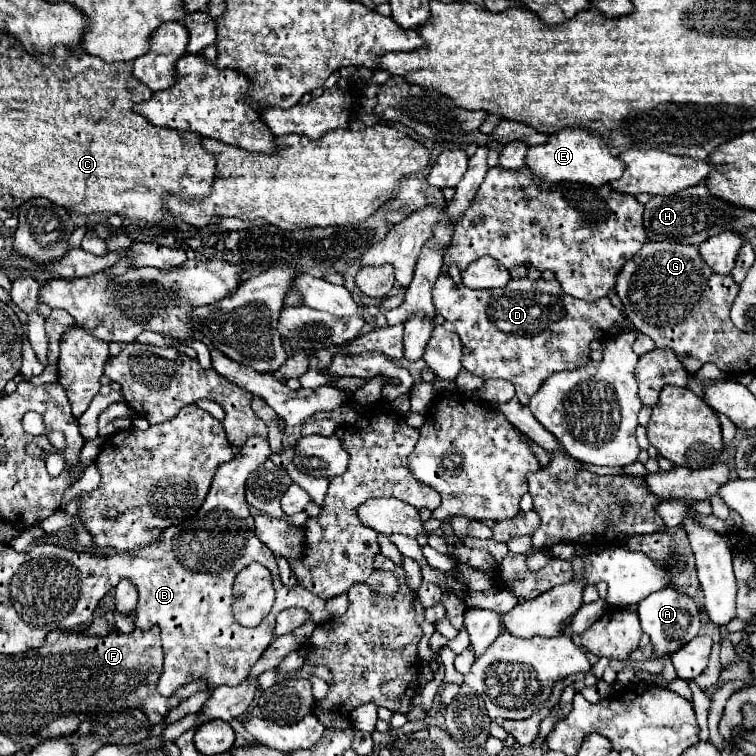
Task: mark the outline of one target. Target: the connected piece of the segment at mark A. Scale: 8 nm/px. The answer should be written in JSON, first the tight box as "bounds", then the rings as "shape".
{"bounds":[637,588,701,658],"shape":[[[663,588],[657,594],[651,594],[647,598],[643,598],[643,602],[637,604],[637,614],[639,614],[639,622],[643,632],[651,638],[653,644],[653,658],[661,658],[661,656],[671,656],[675,650],[679,650],[679,646],[685,646],[689,640],[693,640],[699,632],[701,620],[699,620],[699,608],[697,604],[673,590],[673,588]]]}

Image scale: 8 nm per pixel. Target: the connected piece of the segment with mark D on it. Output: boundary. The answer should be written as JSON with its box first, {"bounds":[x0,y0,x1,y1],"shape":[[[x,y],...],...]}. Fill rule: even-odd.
{"bounds":[433,274,633,406],"shape":[[[449,274],[437,278],[433,286],[433,302],[439,316],[449,320],[461,338],[463,344],[463,368],[471,374],[487,380],[487,378],[503,378],[515,386],[517,398],[523,406],[529,404],[531,396],[539,390],[539,386],[555,372],[575,370],[589,362],[589,344],[593,340],[603,340],[603,336],[619,334],[621,330],[633,328],[631,322],[619,312],[609,298],[601,298],[597,302],[583,302],[579,298],[571,298],[565,294],[557,280],[531,280],[531,278],[515,278],[507,282],[503,288],[495,290],[471,290],[463,284],[453,284]]]}

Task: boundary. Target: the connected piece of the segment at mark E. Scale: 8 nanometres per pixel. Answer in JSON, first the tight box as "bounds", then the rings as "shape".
{"bounds":[525,128,623,186],"shape":[[[567,128],[559,134],[551,134],[545,144],[533,146],[527,152],[525,166],[537,174],[537,178],[543,178],[547,182],[581,182],[589,186],[603,186],[623,174],[623,162],[609,154],[609,146],[597,138],[591,136],[587,130],[579,128]]]}

